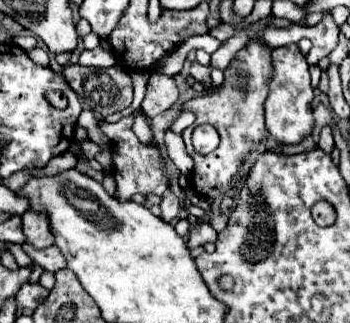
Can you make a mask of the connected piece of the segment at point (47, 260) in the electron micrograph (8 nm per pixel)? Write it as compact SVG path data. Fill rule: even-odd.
M23 243L21 247L23 247L23 251L33 259L33 263L35 263L35 265L41 265L45 271L55 273L57 269L63 269L63 267L65 267L65 259L61 257L61 253L59 253L57 247L47 247L47 249L41 249L41 251L33 249L33 247L27 245L27 243Z

